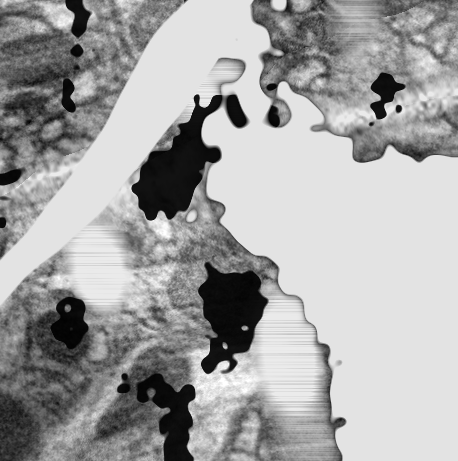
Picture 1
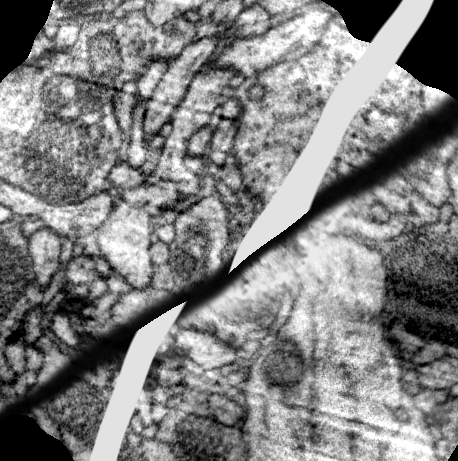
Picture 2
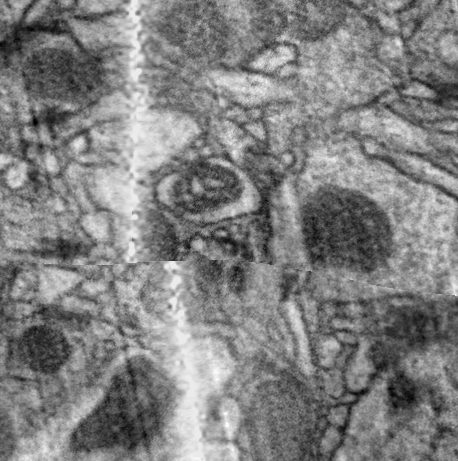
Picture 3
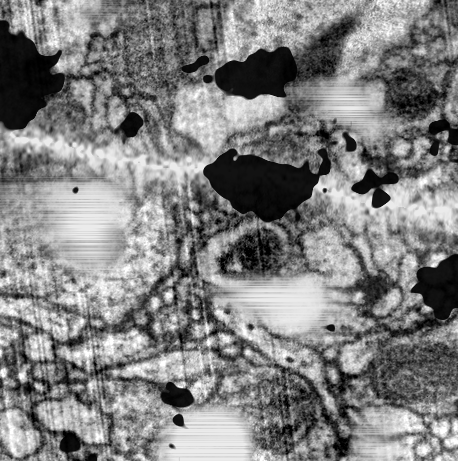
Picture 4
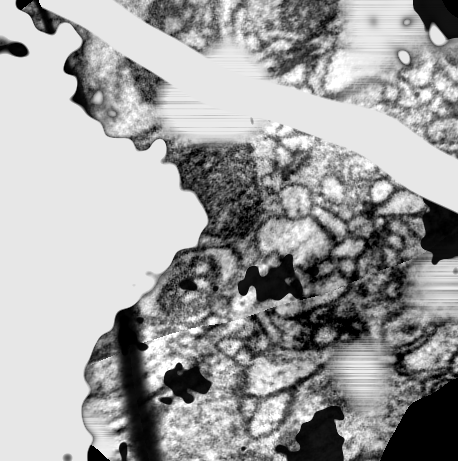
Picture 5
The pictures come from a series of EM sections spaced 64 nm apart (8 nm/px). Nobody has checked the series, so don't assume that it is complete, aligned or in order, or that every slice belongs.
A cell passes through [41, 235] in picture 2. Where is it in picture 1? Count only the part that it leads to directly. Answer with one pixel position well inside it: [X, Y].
[84, 88]

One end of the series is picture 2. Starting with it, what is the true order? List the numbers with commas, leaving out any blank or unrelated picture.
2, 4, 1, 3, 5

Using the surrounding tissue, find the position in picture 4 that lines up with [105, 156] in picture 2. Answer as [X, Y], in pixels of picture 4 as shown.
[244, 378]

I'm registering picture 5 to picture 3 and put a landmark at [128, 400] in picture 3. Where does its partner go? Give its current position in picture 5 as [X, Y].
[197, 32]

